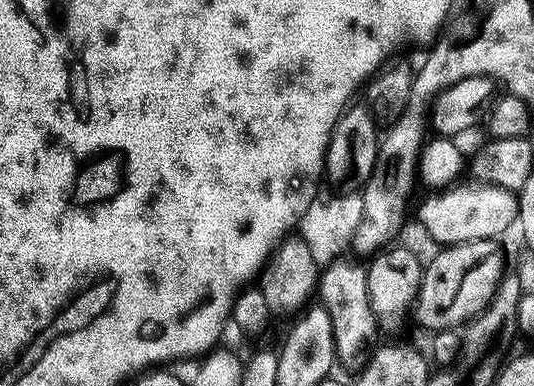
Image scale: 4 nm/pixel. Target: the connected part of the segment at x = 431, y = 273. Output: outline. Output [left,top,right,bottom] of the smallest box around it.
[411,239,505,333]

